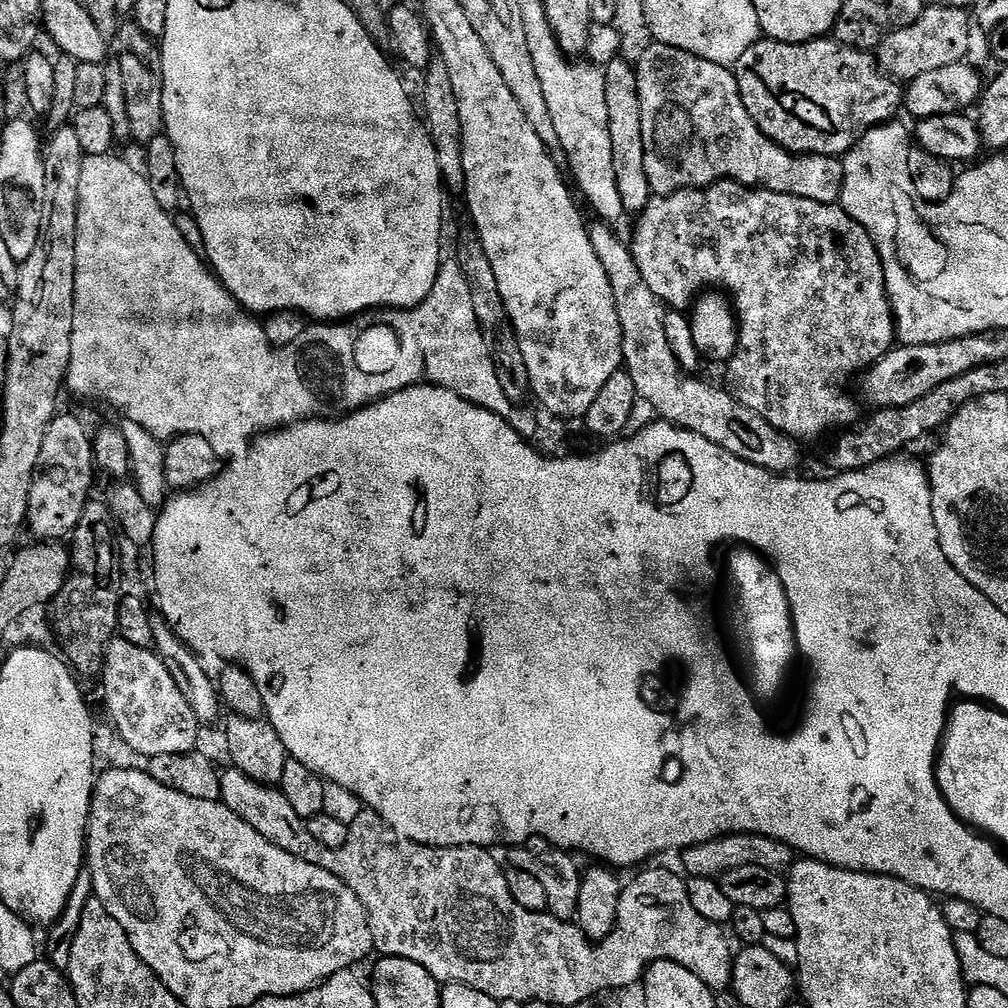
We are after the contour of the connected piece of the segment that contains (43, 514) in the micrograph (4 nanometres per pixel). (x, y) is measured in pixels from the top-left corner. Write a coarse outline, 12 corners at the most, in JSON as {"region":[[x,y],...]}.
{"region":[[52,419],[25,521],[35,541],[71,537],[92,494],[93,437]]}

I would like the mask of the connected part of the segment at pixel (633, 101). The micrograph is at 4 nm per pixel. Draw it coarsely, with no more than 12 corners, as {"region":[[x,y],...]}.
{"region":[[635,67],[604,68],[614,172],[625,213],[653,198]]}

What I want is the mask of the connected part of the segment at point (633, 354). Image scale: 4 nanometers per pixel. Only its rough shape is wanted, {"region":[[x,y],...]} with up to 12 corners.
{"region":[[611,223],[588,224],[614,290],[637,397],[754,466],[795,473],[801,445],[685,373],[665,305]]}

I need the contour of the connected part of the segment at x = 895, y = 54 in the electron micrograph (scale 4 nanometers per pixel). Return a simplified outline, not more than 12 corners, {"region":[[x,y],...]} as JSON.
{"region":[[930,6],[889,31],[880,67],[901,82],[961,63],[972,48],[965,9]]}

